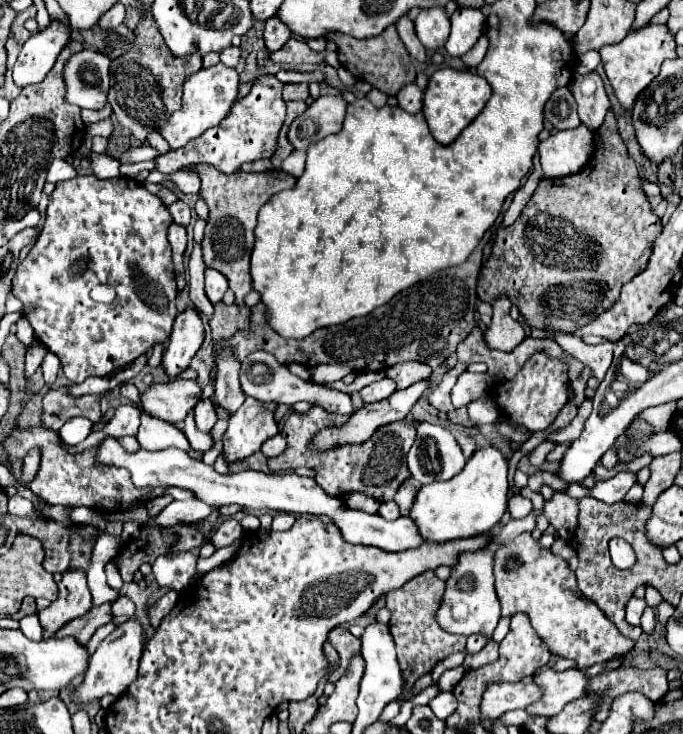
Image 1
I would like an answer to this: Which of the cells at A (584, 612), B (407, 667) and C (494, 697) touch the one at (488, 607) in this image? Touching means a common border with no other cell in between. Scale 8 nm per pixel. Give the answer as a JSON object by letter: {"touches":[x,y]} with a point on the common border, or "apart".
{"A":{"touches":[492,569]},"B":{"touches":[438,621]},"C":"apart"}

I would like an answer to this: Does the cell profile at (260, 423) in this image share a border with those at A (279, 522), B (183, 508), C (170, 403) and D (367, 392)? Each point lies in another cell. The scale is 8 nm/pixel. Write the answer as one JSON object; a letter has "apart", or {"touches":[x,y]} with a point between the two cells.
{"A":"apart","B":"apart","C":"apart","D":"apart"}

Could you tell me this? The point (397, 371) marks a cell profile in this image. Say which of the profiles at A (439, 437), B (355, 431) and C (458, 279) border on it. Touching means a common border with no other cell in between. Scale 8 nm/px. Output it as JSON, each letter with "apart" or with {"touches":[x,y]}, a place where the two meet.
{"A":"apart","B":{"touches":[412,385]},"C":{"touches":[409,361]}}

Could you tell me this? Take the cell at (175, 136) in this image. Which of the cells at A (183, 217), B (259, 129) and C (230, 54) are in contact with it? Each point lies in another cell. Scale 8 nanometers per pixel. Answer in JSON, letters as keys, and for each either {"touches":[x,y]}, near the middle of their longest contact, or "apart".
{"A":"apart","B":{"touches":[207,129]},"C":{"touches":[226,65]}}

